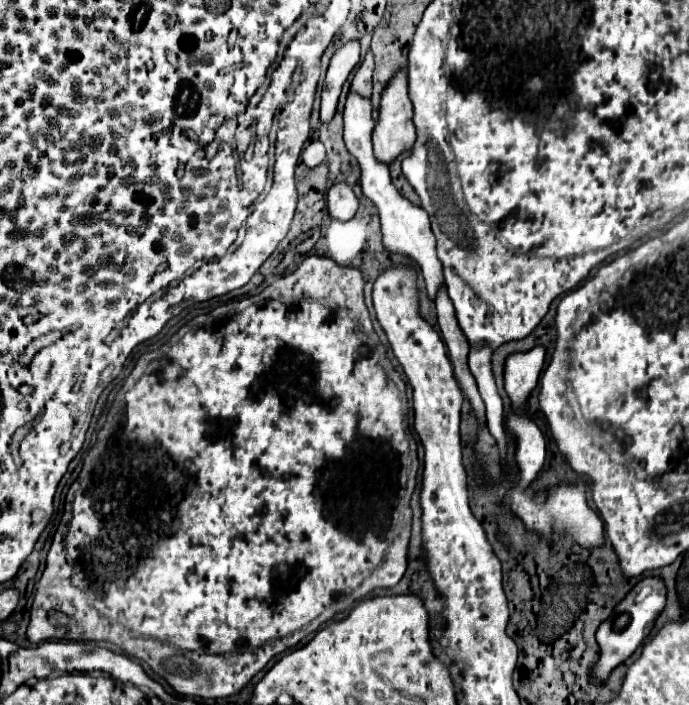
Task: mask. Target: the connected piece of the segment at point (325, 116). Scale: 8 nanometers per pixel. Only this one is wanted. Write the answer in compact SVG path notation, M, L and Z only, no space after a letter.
M348 42L334 52L330 66L328 66L326 80L324 80L324 90L322 90L320 124L328 124L334 118L342 86L348 80L352 68L358 64L358 60L360 60L360 44L358 42Z

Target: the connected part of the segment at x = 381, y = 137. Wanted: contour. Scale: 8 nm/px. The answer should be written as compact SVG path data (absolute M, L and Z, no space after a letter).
M400 68L400 72L396 72L396 76L392 76L392 80L388 80L388 84L384 86L384 92L380 96L378 120L372 132L376 158L386 164L390 164L398 154L406 152L416 140L416 132L412 124L412 104L410 104L410 96L406 90L406 70L408 68Z

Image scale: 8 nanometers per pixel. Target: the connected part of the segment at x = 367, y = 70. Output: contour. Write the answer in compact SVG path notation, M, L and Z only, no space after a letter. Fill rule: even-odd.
M368 52L352 78L350 92L360 92L362 96L370 96L372 94L372 70L374 70L374 58L372 58L372 52Z

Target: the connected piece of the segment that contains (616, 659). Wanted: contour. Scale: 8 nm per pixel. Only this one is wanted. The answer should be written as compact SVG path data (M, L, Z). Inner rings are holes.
M650 576L650 578L642 578L626 596L624 600L620 600L614 608L614 614L628 614L628 624L622 630L614 630L612 620L606 620L600 624L600 628L596 630L596 640L600 644L600 658L594 666L594 680L596 682L604 682L608 678L608 674L612 672L612 668L616 668L618 664L622 664L642 642L644 638L650 634L656 618L660 616L660 612L666 606L666 584L660 576Z

